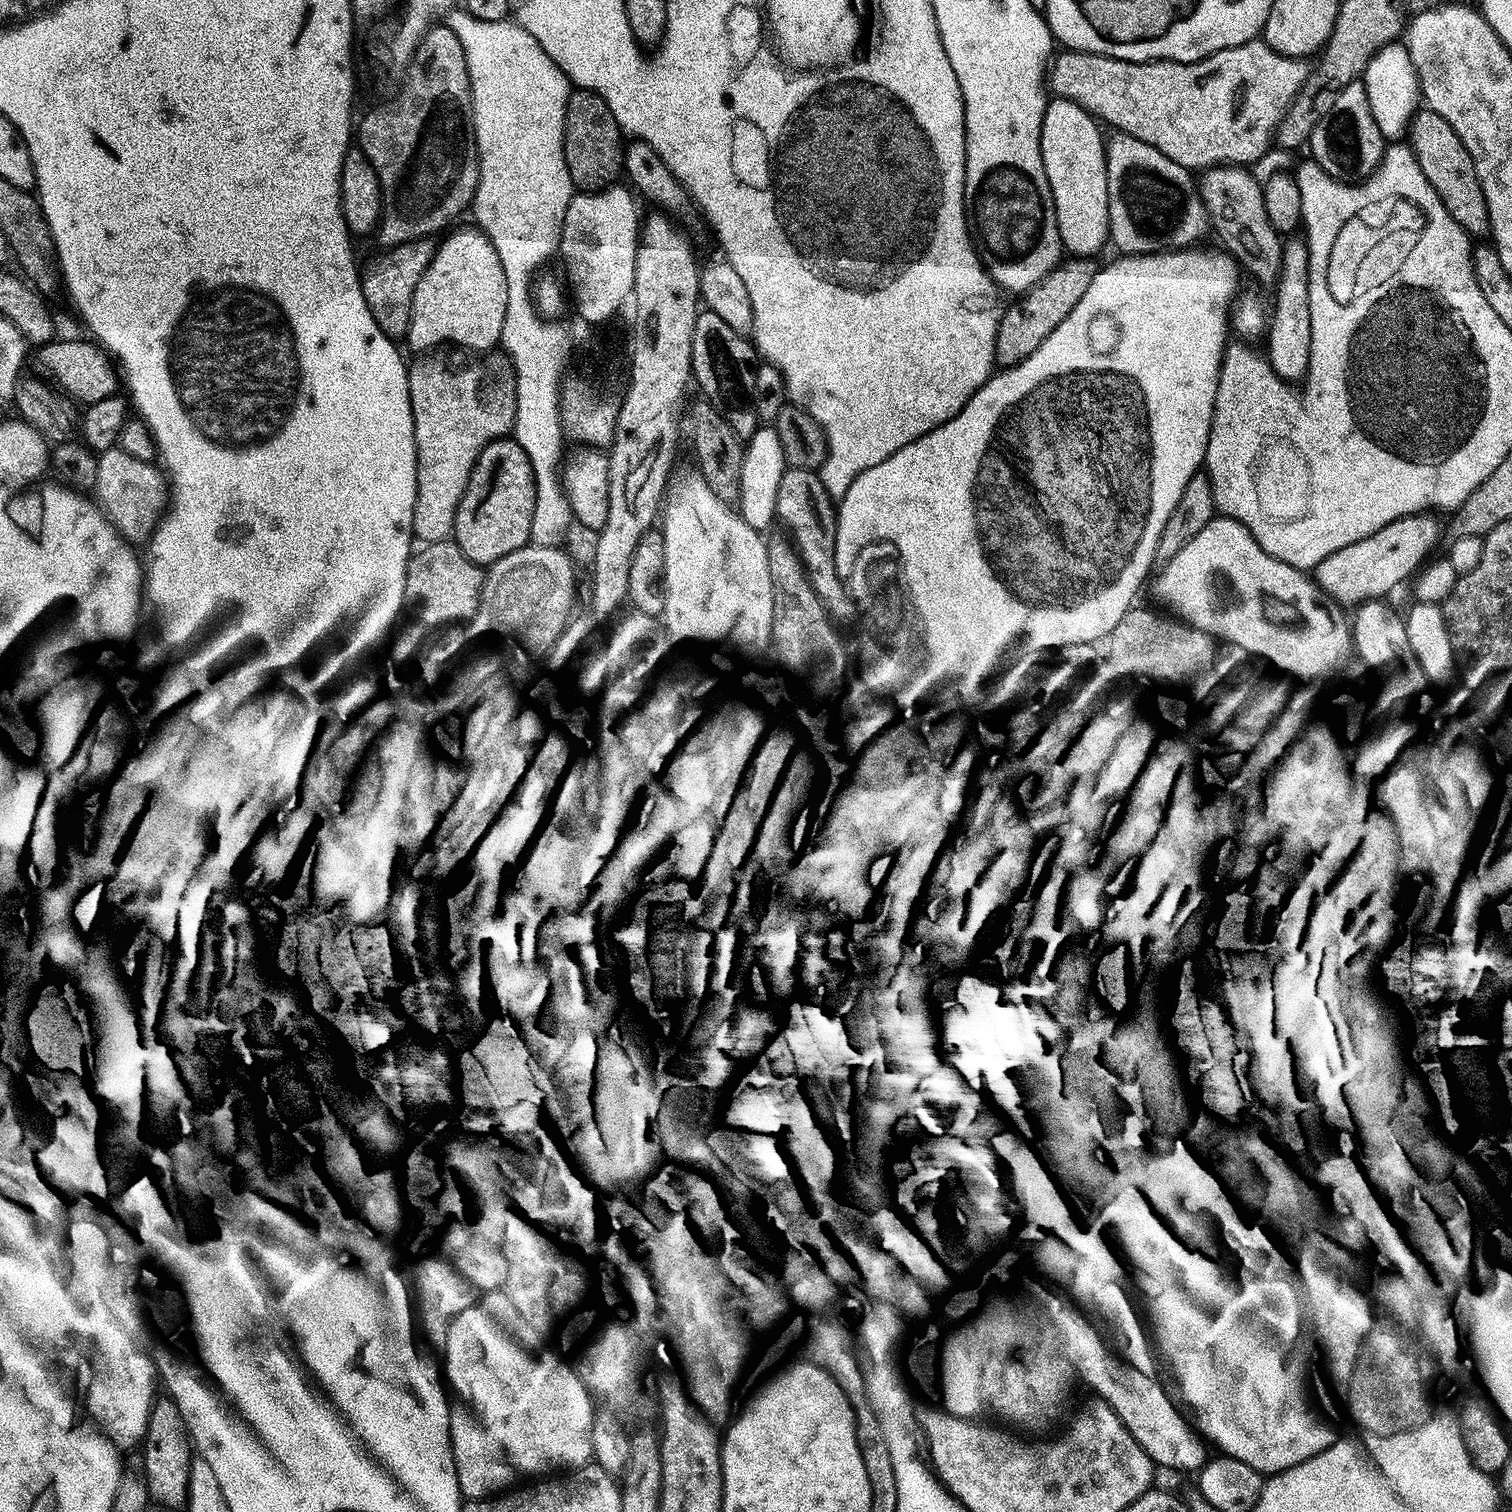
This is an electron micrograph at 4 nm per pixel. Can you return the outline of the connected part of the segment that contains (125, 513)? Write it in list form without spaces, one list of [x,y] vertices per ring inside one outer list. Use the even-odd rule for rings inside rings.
[[[113,446],[101,451],[97,457],[92,491],[100,510],[121,536],[139,544],[147,541],[163,513],[170,496],[170,485],[167,475],[155,463],[142,461],[122,447]]]

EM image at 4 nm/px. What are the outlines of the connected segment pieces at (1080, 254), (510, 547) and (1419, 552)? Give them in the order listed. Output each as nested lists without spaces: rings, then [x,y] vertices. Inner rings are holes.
[[[1052,98],[1047,101],[1040,126],[1040,154],[1044,173],[1052,191],[1051,202],[1056,208],[1056,225],[1060,241],[1065,249],[1076,258],[1092,258],[1096,251],[1109,239],[1107,214],[1106,144],[1096,130],[1097,121],[1091,112],[1078,106],[1073,100]]]
[[[515,438],[492,440],[480,452],[476,465],[472,468],[470,478],[466,482],[466,490],[456,507],[456,516],[452,519],[452,536],[456,545],[481,566],[492,564],[498,558],[524,547],[532,540],[532,523],[534,522],[534,470],[530,466],[530,458],[526,458],[526,450],[518,446]]]
[[[1418,512],[1414,516],[1403,516],[1382,530],[1374,530],[1366,538],[1350,546],[1342,546],[1334,554],[1322,558],[1314,569],[1314,580],[1329,601],[1337,605],[1350,606],[1356,603],[1384,598],[1391,588],[1396,588],[1404,579],[1407,581],[1413,572],[1429,557],[1428,550],[1440,540],[1440,524],[1435,515]]]

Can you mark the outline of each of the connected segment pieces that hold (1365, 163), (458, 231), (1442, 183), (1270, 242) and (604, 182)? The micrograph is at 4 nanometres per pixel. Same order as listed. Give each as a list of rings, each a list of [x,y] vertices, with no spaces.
[[[1363,79],[1351,80],[1335,93],[1332,105],[1325,110],[1312,127],[1312,136],[1307,147],[1312,148],[1311,159],[1319,164],[1323,172],[1334,180],[1345,182],[1363,182],[1376,171],[1384,158],[1386,138],[1374,122],[1368,95]]]
[[[453,227],[443,237],[445,240],[435,245],[432,261],[429,262],[428,268],[414,290],[410,326],[406,337],[406,344],[412,348],[432,348],[435,344],[444,344],[449,340],[452,344],[465,344],[466,347],[480,352],[479,354],[484,354],[501,343],[500,331],[504,329],[506,322],[508,301],[506,274],[502,270],[498,250],[494,250],[488,235],[480,231],[479,227],[471,227]]]
[[[1431,110],[1417,111],[1406,129],[1406,144],[1411,148],[1416,164],[1426,178],[1426,182],[1430,182],[1442,206],[1446,206],[1450,218],[1458,222],[1458,226],[1462,226],[1462,230],[1467,232],[1469,237],[1487,237],[1489,235],[1488,211],[1480,179],[1474,170],[1470,154],[1462,138],[1458,138],[1454,126],[1450,126],[1450,122],[1442,118],[1442,114]]]
[[[1217,166],[1214,168],[1205,168],[1198,176],[1198,193],[1202,202],[1205,204],[1205,210],[1208,212],[1208,218],[1211,227],[1220,235],[1223,251],[1236,261],[1237,265],[1248,275],[1254,276],[1262,285],[1273,287],[1280,274],[1281,268],[1281,250],[1283,241],[1280,234],[1274,230],[1270,220],[1266,218],[1265,200],[1263,185],[1256,180],[1244,166]]]
[[[572,90],[568,93],[568,102],[564,106],[564,157],[566,170],[570,170],[570,178],[577,189],[594,192],[607,188],[612,180],[622,172],[622,133],[614,122],[606,102],[596,92],[587,90]]]

